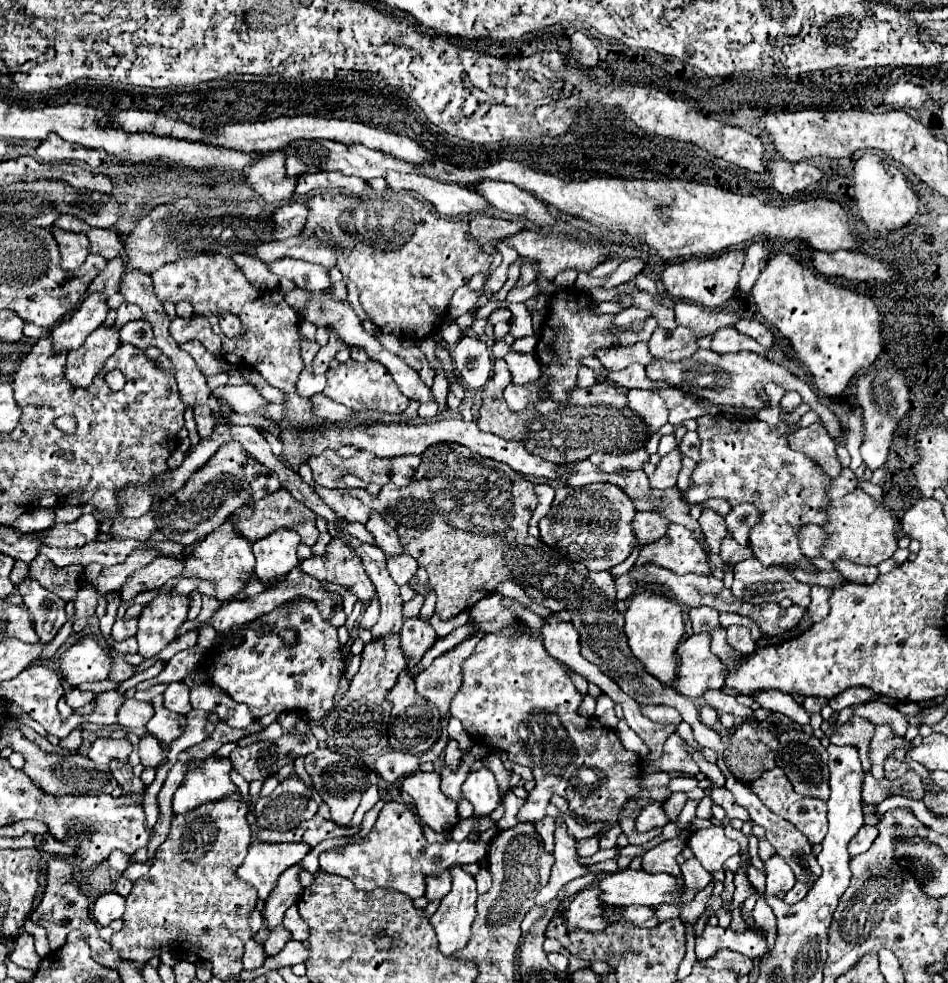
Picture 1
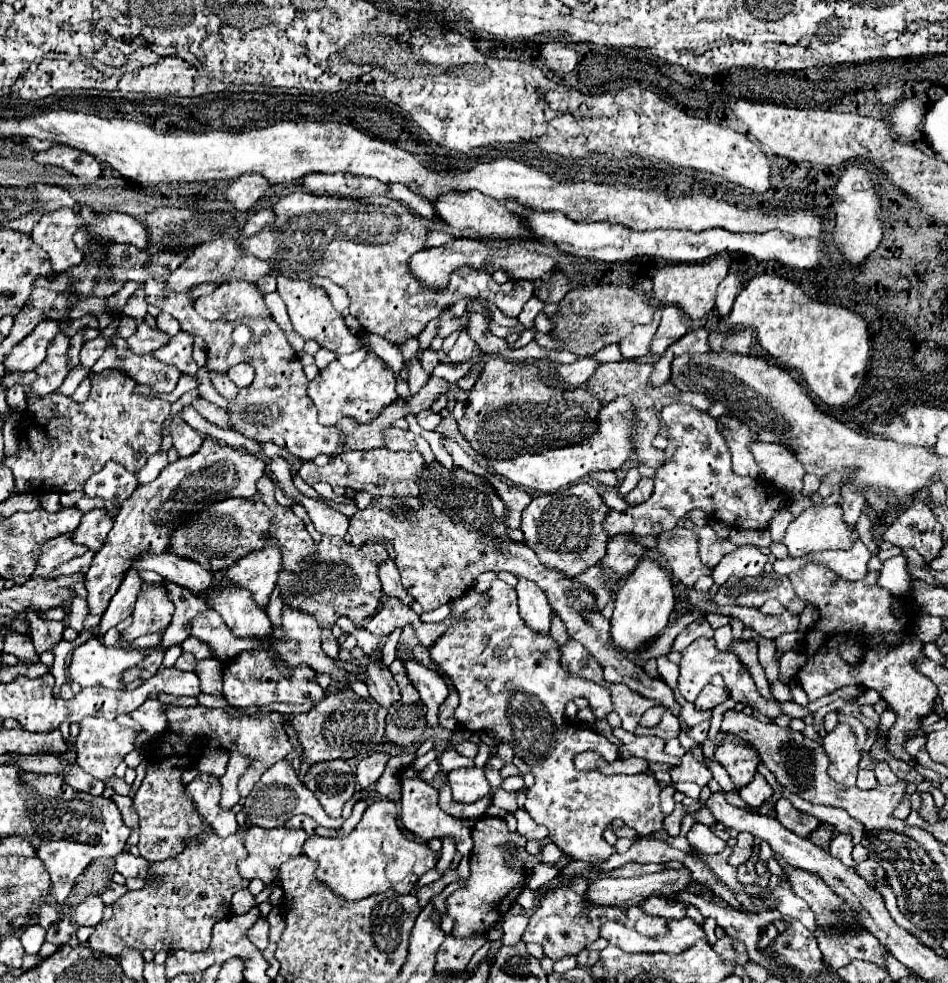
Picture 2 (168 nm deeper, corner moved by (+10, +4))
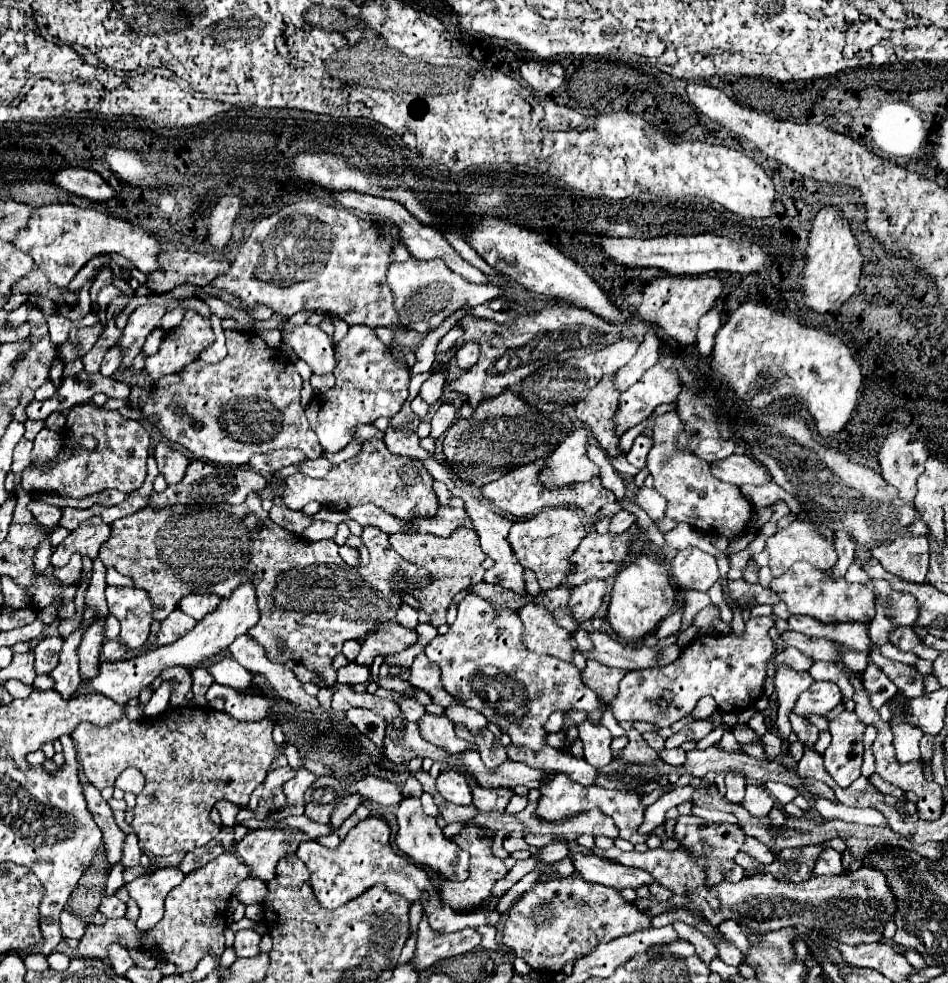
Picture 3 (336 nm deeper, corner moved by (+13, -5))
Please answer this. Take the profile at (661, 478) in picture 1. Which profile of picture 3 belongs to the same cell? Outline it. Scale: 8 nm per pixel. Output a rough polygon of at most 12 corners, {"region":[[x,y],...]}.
{"region":[[618,511],[612,517],[610,533],[620,535],[636,523],[628,511]]}

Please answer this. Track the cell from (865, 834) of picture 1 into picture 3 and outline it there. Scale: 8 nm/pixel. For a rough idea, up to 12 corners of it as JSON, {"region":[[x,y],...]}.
{"region":[[824,849],[816,859],[814,875],[842,873],[842,855]]}

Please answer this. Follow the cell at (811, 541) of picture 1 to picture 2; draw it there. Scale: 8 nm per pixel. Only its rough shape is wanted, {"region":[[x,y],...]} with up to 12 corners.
{"region":[[787,508],[777,512],[769,524],[773,542],[781,542],[793,520]]}

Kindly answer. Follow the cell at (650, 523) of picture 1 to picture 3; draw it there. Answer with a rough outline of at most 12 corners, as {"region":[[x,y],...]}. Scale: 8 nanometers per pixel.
{"region":[[606,581],[574,587],[568,609],[574,621],[590,621],[600,609]]}

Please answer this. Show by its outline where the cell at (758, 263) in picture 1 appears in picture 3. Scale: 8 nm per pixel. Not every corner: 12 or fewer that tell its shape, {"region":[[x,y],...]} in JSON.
{"region":[[712,307],[698,323],[694,343],[700,357],[708,357],[722,311]]}

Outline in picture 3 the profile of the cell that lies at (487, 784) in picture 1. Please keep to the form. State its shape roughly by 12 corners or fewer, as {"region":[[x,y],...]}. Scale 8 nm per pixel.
{"region":[[442,771],[436,789],[450,803],[470,805],[466,775]]}

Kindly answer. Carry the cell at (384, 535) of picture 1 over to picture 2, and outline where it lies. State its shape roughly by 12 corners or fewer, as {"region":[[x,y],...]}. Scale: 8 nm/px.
{"region":[[393,558],[383,560],[379,578],[385,594],[411,604],[413,598],[401,584]]}

